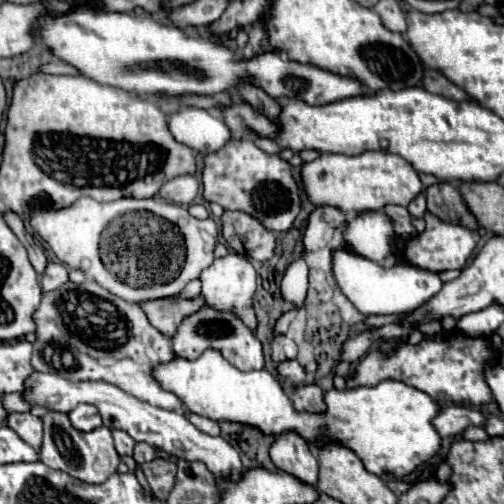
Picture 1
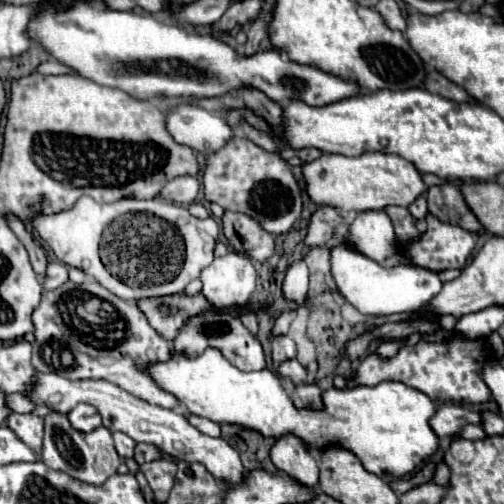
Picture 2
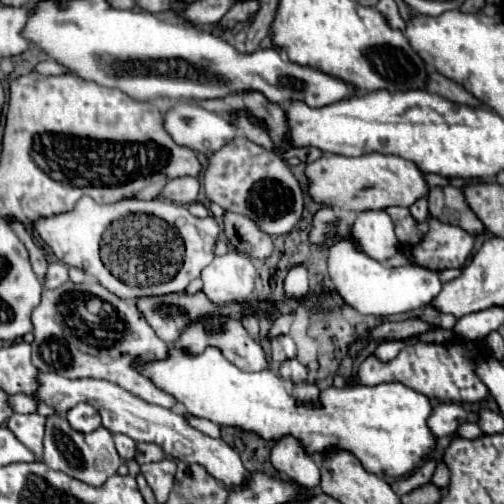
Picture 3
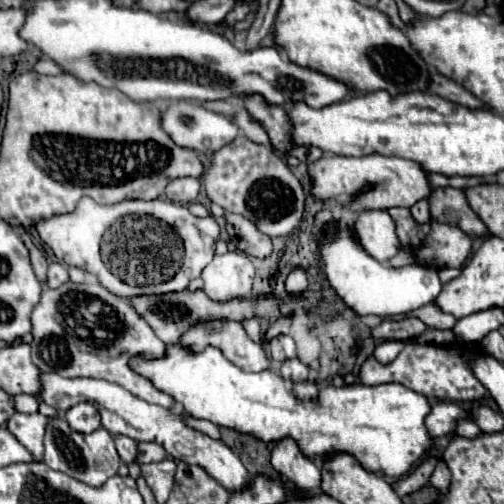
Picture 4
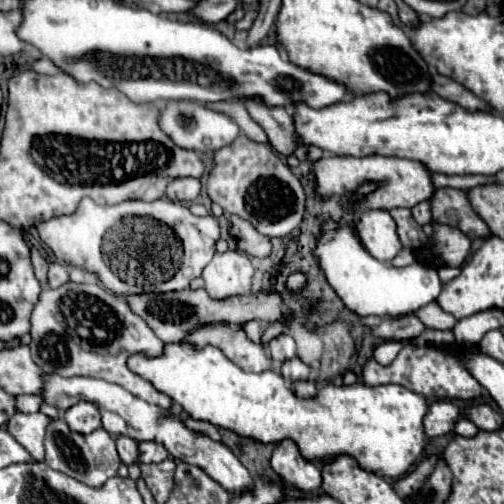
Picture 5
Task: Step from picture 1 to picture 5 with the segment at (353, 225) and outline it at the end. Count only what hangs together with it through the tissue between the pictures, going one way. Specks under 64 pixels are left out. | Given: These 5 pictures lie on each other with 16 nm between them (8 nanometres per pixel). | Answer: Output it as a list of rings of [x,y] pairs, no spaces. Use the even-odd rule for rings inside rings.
[[[364,210],[356,226],[364,246],[376,260],[390,262],[402,250],[396,222],[388,210]]]

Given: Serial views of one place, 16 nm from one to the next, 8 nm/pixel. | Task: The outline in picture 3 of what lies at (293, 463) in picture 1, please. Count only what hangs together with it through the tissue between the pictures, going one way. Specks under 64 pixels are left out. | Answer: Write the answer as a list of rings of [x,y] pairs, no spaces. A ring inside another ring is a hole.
[[[284,436],[272,448],[272,466],[284,474],[290,482],[304,490],[316,490],[320,484],[320,468],[312,456],[308,456],[296,438]]]

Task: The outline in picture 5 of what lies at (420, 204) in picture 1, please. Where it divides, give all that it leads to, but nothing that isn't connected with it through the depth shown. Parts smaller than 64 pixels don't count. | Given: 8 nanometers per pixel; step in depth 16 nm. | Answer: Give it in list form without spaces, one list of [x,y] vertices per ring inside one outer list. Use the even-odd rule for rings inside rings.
[[[416,204],[416,208],[412,208],[412,216],[418,224],[432,224],[432,212],[430,212],[430,204]]]

